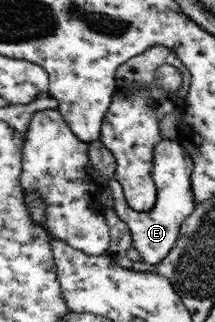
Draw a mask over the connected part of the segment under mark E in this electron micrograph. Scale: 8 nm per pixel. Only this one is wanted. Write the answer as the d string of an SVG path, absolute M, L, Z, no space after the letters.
M162 140L154 150L154 183L157 186L157 202L150 211L135 211L127 202L120 182L107 181L113 197L113 210L129 227L132 247L139 251L143 263L150 265L161 262L169 256L181 238L182 222L194 212L197 204L191 176L194 172L194 159L178 140Z

